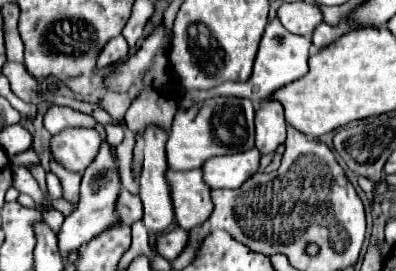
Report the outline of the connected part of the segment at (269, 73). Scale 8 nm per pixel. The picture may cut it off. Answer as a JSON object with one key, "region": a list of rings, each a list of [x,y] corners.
{"region":[[[273,20],[265,28],[265,34],[261,38],[259,52],[257,52],[249,80],[245,80],[245,82],[223,82],[211,90],[188,90],[181,101],[181,108],[184,110],[197,102],[203,102],[209,98],[209,95],[210,98],[213,96],[239,96],[239,98],[249,98],[253,102],[259,102],[259,100],[267,98],[271,92],[275,92],[277,88],[281,88],[281,86],[307,74],[309,48],[311,48],[309,38],[295,36],[295,34],[287,32],[283,26],[279,26],[279,20]]]}

